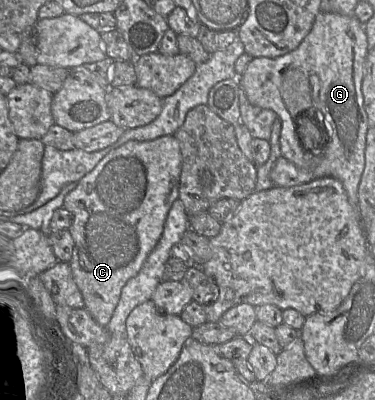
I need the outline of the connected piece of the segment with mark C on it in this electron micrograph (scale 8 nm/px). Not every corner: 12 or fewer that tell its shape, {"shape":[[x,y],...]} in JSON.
{"shape":[[174,135],[130,140],[63,200],[84,308],[109,324],[179,196]]}

